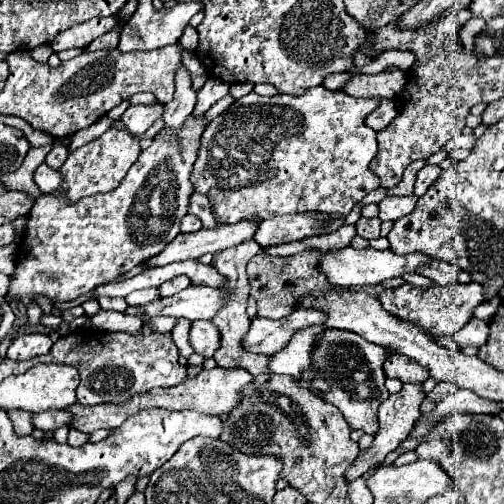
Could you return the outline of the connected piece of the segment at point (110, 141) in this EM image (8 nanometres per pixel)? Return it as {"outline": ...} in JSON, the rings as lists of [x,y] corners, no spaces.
{"outline":[[[108,130],[90,144],[68,154],[66,162],[60,166],[60,172],[64,174],[64,182],[60,184],[58,190],[68,192],[70,200],[80,200],[96,192],[110,192],[122,182],[130,166],[136,162],[138,154],[140,154],[140,144],[136,138],[120,130]]]}

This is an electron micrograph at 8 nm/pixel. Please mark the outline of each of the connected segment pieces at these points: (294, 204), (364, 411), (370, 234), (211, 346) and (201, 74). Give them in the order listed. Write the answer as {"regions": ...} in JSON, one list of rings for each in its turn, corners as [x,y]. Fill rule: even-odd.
{"regions":[[[[324,86],[310,88],[302,96],[258,96],[250,92],[206,126],[190,176],[194,190],[218,192],[210,196],[210,204],[220,224],[234,224],[252,216],[272,218],[306,210],[346,216],[366,194],[380,188],[378,176],[368,168],[378,152],[378,140],[376,132],[364,124],[364,118],[378,108],[378,102],[380,98],[356,98],[344,90],[328,90]]],[[[326,328],[322,340],[318,340],[318,344],[314,344],[314,352],[310,352],[314,366],[308,368],[306,376],[302,378],[312,384],[314,378],[322,376],[330,384],[330,390],[324,392],[324,398],[342,410],[352,428],[360,428],[374,436],[374,432],[378,432],[378,406],[388,398],[388,390],[384,388],[386,374],[382,370],[386,352],[388,348],[370,344],[356,332]]],[[[360,218],[356,222],[356,232],[362,236],[362,238],[378,238],[380,236],[380,224],[382,220],[380,218]]],[[[194,320],[190,326],[190,346],[196,354],[212,358],[220,344],[220,332],[210,320]]],[[[183,49],[182,52],[182,62],[184,66],[190,73],[191,80],[192,80],[192,87],[197,92],[202,86],[205,84],[206,80],[208,79],[208,74],[206,72],[206,67],[192,52],[188,52],[187,50]]]]}

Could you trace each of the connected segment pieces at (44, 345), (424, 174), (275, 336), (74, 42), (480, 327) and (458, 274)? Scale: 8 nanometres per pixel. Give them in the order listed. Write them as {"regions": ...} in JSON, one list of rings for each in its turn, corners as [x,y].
{"regions":[[[[32,332],[32,334],[24,334],[12,340],[8,348],[8,358],[10,360],[28,360],[40,354],[48,354],[50,348],[52,348],[52,340],[46,334]]],[[[426,164],[426,166],[418,172],[418,176],[416,176],[414,194],[416,194],[416,196],[422,196],[422,194],[428,190],[428,186],[430,186],[440,174],[442,174],[442,168],[440,168],[440,166],[430,166],[430,164]]],[[[298,308],[282,320],[256,318],[244,338],[244,346],[256,354],[274,354],[292,340],[294,332],[318,324],[326,324],[326,312],[318,312],[318,308]]],[[[110,16],[110,18],[94,18],[88,20],[84,24],[78,24],[70,30],[64,30],[58,38],[54,38],[52,50],[60,52],[60,50],[68,50],[68,48],[86,48],[92,40],[96,40],[98,36],[110,32],[112,28],[120,26],[122,20],[118,16]]],[[[472,318],[462,330],[458,330],[452,336],[452,342],[458,348],[466,348],[466,346],[480,348],[482,344],[486,344],[486,340],[488,340],[488,324],[484,320],[478,320],[478,318]]],[[[434,260],[434,264],[430,268],[424,268],[420,270],[422,276],[434,280],[434,284],[438,286],[446,286],[446,284],[470,284],[472,282],[472,276],[464,270],[458,270],[456,266],[452,264],[446,264],[446,262],[438,262]]]]}

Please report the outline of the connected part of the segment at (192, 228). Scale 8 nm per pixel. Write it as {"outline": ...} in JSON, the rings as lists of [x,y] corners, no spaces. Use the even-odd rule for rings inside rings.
{"outline":[[[186,214],[184,218],[182,218],[182,232],[198,232],[202,228],[202,222],[194,216],[194,214]]]}

